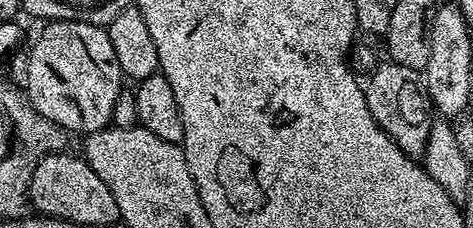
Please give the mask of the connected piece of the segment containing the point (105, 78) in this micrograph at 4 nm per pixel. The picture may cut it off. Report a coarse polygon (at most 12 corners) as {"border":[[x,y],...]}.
{"border":[[47,21],[24,97],[82,136],[123,93],[105,28]]}

